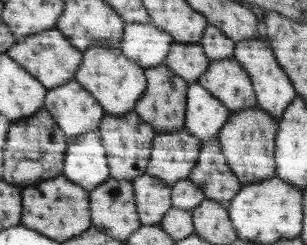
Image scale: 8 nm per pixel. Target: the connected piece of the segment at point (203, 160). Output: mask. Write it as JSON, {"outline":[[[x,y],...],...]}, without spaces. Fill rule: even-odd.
{"outline":[[[218,139],[203,142],[197,163],[188,179],[203,191],[205,199],[219,201],[226,208],[243,187],[227,165],[227,159],[221,151],[221,143]]]}

